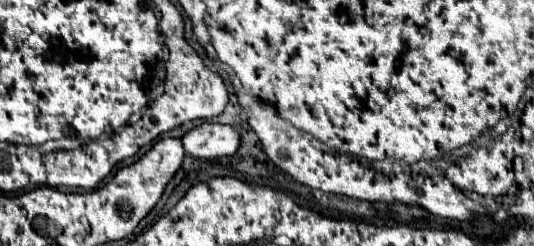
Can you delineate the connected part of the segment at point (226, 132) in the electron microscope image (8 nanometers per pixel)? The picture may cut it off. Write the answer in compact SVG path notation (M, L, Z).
M200 124L192 128L184 138L186 154L198 158L222 158L232 156L240 148L240 134L226 124Z

